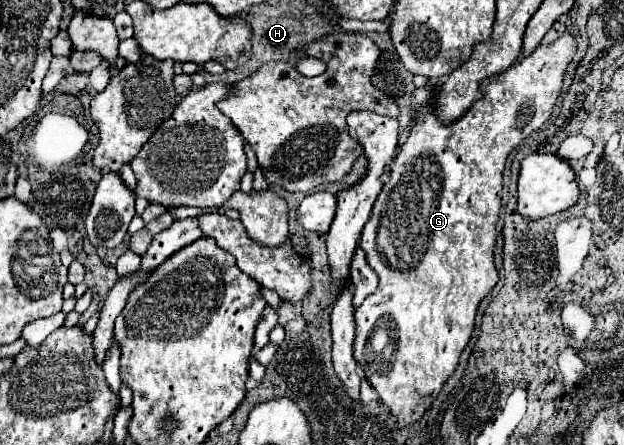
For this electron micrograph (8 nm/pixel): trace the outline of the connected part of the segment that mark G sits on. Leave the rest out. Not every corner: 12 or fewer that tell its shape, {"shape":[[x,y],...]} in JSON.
{"shape":[[556,22],[452,124],[430,80],[360,238],[354,358],[420,420],[498,282],[504,162],[574,54]]}

